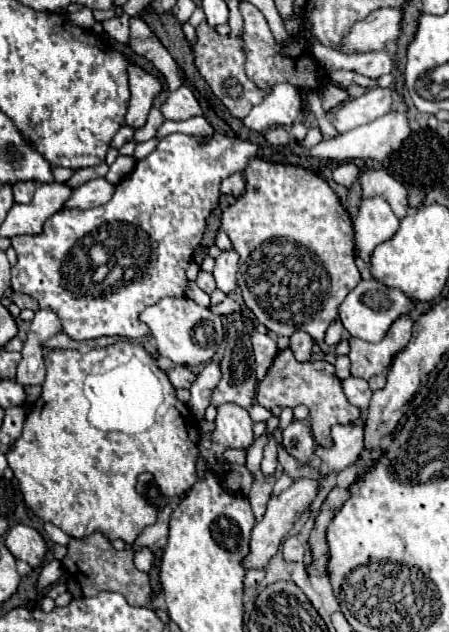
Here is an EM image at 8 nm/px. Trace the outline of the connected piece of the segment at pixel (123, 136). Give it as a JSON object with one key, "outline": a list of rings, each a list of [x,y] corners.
{"outline":[[[125,124],[125,126],[121,126],[121,128],[119,128],[119,132],[115,134],[115,138],[113,138],[111,146],[113,146],[113,148],[121,148],[125,142],[129,142],[129,140],[133,138],[133,132],[135,132],[135,130],[133,130],[131,126],[127,126],[127,124]]]}

